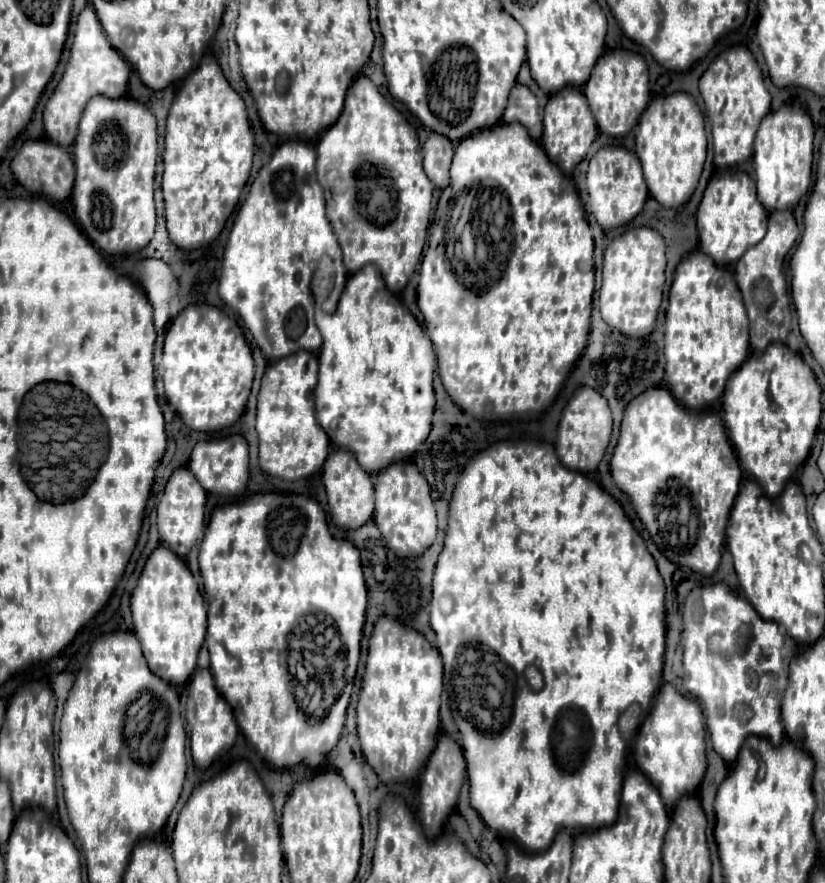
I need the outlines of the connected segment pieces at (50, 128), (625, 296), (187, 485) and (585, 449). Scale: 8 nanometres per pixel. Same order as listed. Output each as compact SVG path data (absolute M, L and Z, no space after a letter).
M90 4L82 8L78 14L74 44L70 50L70 60L66 64L66 70L62 74L62 80L58 82L54 94L44 106L44 130L50 140L56 140L56 144L70 146L76 138L76 128L80 114L84 110L84 104L94 94L106 94L106 96L124 96L128 90L128 74L130 66L128 62L112 48L112 44L106 38L104 28L100 28L100 20Z
M628 228L616 236L604 250L602 288L600 288L600 312L608 324L624 332L626 336L646 336L652 332L662 302L664 288L664 238L648 228Z
M188 466L176 468L170 480L166 482L164 494L158 504L158 532L160 532L160 542L164 542L180 558L186 558L186 554L204 534L204 504L206 504L206 492L192 474L192 470Z
M578 386L562 414L564 416L558 424L558 436L556 436L556 454L560 462L570 470L578 470L584 474L594 472L606 452L612 434L612 412L608 408L608 402L594 388Z

